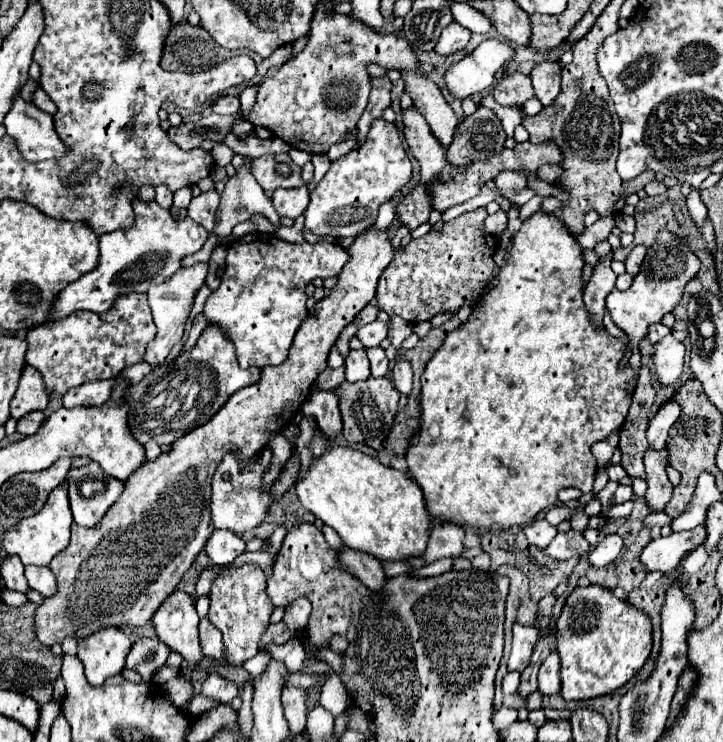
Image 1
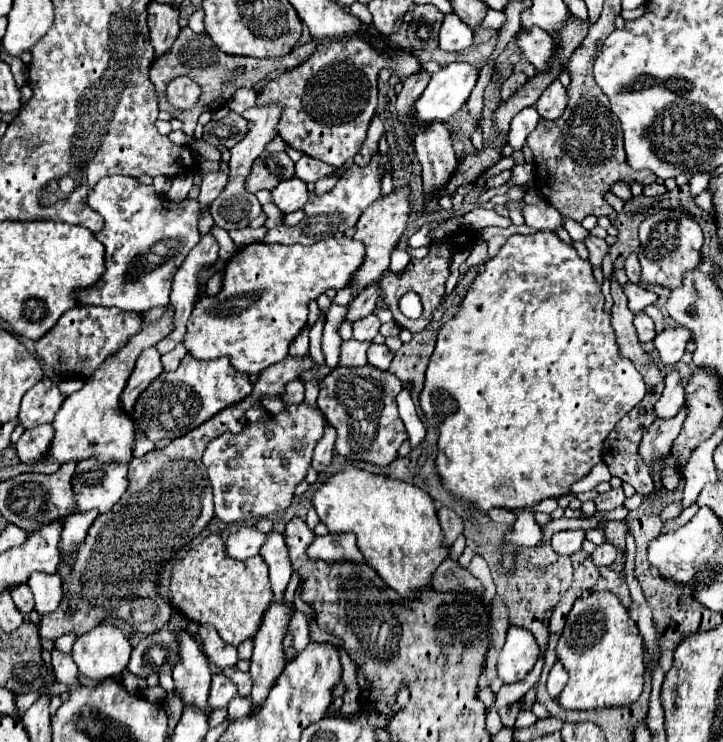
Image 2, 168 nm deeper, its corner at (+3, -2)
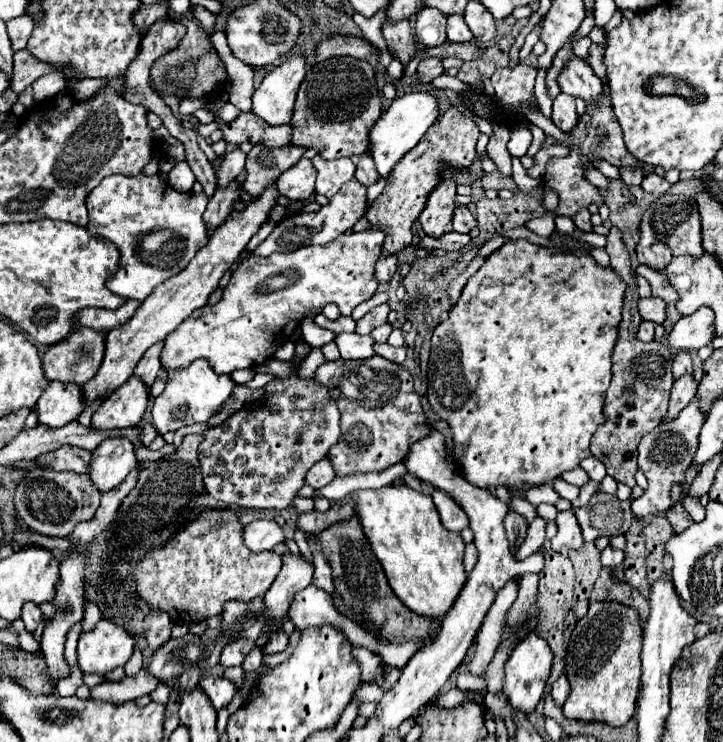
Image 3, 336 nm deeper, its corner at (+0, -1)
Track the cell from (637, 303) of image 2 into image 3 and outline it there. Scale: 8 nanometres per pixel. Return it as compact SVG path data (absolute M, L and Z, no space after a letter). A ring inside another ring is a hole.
M648 297L648 299L638 301L638 311L640 311L642 319L652 321L652 323L662 323L666 319L664 307L666 307L666 303L658 297Z

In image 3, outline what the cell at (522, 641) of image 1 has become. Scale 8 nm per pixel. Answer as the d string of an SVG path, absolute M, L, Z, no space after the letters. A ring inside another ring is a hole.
M528 633L512 651L508 663L506 663L506 677L504 677L504 693L508 695L508 701L512 707L520 709L522 713L532 713L544 693L546 679L550 675L552 667L552 651L548 643L538 637L536 633Z

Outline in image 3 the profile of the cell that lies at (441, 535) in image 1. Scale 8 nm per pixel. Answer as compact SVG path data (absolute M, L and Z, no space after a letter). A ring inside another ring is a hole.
M436 491L432 495L432 501L440 513L440 519L442 519L442 525L448 529L448 531L454 531L454 533L460 533L462 529L468 527L468 517L466 513L462 511L462 507L452 499L448 497L446 493L442 491Z

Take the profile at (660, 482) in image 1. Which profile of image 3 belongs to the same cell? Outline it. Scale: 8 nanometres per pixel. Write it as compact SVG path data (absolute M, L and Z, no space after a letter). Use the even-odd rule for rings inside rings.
M684 375L680 377L674 387L672 387L672 395L670 395L670 407L668 407L668 413L664 417L662 423L668 423L672 419L678 417L678 413L696 397L696 381L692 375Z

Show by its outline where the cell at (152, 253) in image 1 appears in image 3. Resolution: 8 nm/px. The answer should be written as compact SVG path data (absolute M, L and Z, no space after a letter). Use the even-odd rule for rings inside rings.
M110 175L104 177L98 187L90 191L86 197L88 205L88 231L98 237L106 237L112 241L120 251L120 267L116 275L106 281L106 287L124 297L144 301L156 285L168 281L170 277L178 275L190 259L208 243L208 233L202 221L202 213L208 205L208 197L204 193L180 193L166 185L158 175L154 177L124 177L124 175ZM154 231L172 231L174 245L138 245L144 235Z

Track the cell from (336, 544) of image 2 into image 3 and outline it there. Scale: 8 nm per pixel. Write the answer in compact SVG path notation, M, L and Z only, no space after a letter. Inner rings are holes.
M346 503L340 509L330 509L328 513L318 513L318 511L308 511L302 513L298 519L298 529L306 531L306 533L322 533L324 529L342 523L342 521L350 521L354 515L354 505Z

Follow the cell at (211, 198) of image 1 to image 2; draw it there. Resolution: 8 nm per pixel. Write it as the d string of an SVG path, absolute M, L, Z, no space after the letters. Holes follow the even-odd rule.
M199 172L201 176L201 194L199 194L199 202L201 206L209 206L223 192L223 188L227 186L229 174L227 172Z

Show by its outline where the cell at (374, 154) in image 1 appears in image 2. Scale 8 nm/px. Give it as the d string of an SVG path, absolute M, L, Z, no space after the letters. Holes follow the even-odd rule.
M379 154L373 156L373 162L365 168L359 168L353 164L323 196L315 196L305 204L305 218L295 226L275 226L267 232L263 238L263 244L315 244L319 240L345 234L349 228L353 228L363 214L363 210L373 204L381 196L381 174L385 174L385 168L379 168Z

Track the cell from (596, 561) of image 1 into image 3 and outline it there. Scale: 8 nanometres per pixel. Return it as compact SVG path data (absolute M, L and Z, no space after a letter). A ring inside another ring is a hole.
M608 545L602 551L602 565L604 567L618 567L622 563L622 559L624 559L624 553L620 549L614 549L614 547Z

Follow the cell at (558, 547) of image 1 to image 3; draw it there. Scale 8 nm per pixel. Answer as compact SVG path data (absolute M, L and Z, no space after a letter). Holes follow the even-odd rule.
M572 509L570 511L560 511L558 517L556 517L556 523L558 523L558 533L556 533L554 539L550 539L554 551L580 549L584 545L582 529L580 529Z

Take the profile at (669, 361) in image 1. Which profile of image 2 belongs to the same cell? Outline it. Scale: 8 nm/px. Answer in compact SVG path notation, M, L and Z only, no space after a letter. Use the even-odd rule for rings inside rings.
M667 326L661 334L655 336L655 348L661 354L661 360L665 366L673 366L681 360L685 354L685 348L689 342L693 342L693 332L689 332L683 326Z

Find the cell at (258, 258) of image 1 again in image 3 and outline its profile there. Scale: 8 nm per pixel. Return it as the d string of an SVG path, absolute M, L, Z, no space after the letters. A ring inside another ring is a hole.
M368 229L360 233L344 233L320 247L300 247L288 253L272 253L270 257L250 255L244 259L238 269L232 273L222 299L216 305L204 305L196 309L176 331L172 331L166 339L162 351L162 367L166 369L182 369L190 365L194 359L208 359L216 373L230 375L236 369L256 367L274 357L276 349L290 341L292 333L298 325L314 311L322 311L326 303L336 303L342 315L350 315L352 309L370 299L378 287L374 281L374 265L380 259L380 247L384 241L384 233L378 229ZM274 281L292 281L286 287L274 289Z

